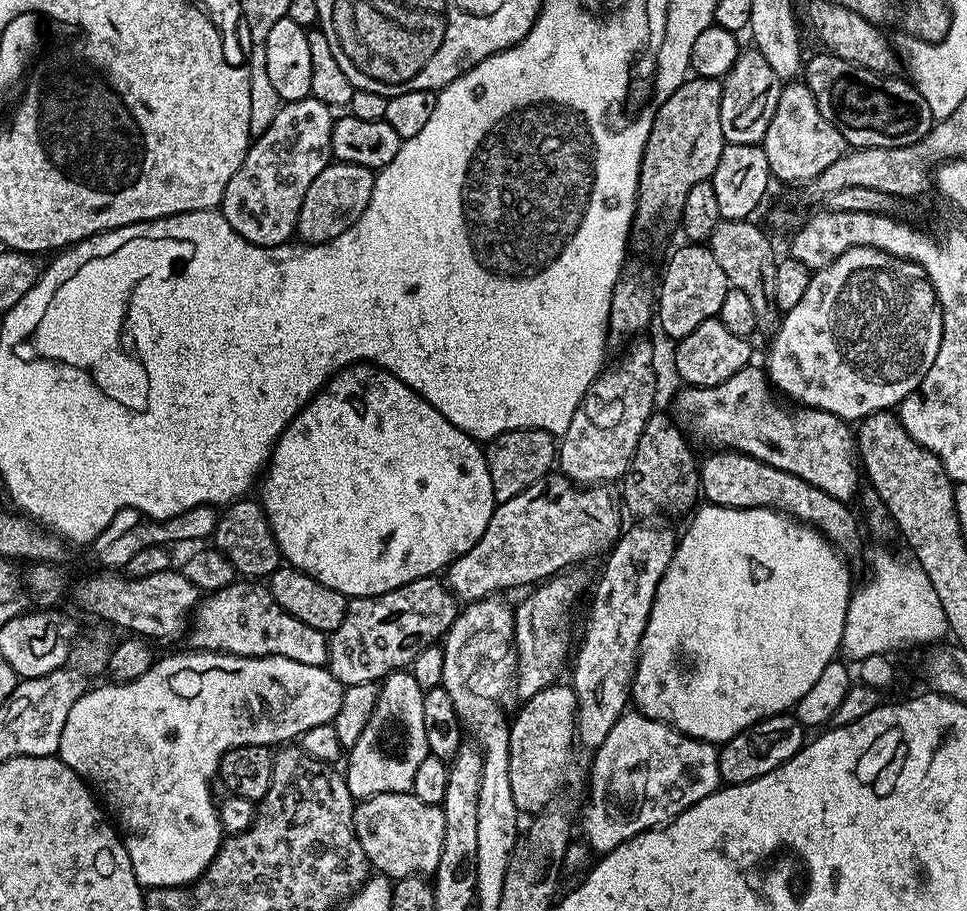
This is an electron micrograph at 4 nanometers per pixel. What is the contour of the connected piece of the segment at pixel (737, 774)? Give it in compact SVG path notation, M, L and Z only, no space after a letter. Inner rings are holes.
M795 715L767 716L764 720L751 724L746 730L734 734L734 738L730 738L726 743L719 745L718 770L721 781L725 785L745 784L754 778L762 778L762 774L770 774L770 770L794 758L794 754L798 754L805 743L806 729Z

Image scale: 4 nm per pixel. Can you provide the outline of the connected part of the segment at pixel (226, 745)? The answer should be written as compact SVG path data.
M187 651L180 652L177 656L164 656L161 660L159 657L152 663L150 670L146 670L142 678L134 678L134 682L125 684L104 682L101 688L93 687L86 691L74 702L70 714L67 715L58 751L60 761L70 766L70 770L74 770L91 785L95 795L107 805L110 812L110 807L112 807L111 815L122 833L124 849L126 854L130 854L136 880L144 890L191 886L200 879L200 875L208 869L210 862L218 854L222 843L222 829L218 804L212 799L212 781L217 779L220 760L225 754L238 746L254 746L255 744L280 746L285 742L295 741L297 737L310 731L312 727L331 724L336 719L344 697L345 685L339 684L327 667L306 666L302 662L294 662L290 658L281 656L232 656L228 652Z

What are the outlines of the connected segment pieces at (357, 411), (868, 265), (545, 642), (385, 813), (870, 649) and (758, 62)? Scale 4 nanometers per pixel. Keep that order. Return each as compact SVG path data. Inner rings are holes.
M352 364L336 373L326 387L317 392L314 399L288 424L286 430L272 450L272 458L266 465L266 471L259 481L258 499L264 507L270 530L280 547L281 557L291 567L314 577L322 586L338 590L343 596L381 596L398 586L406 586L423 576L436 576L447 569L453 560L457 560L486 530L497 502L490 482L488 457L485 449L468 436L458 426L451 424L441 412L434 410L426 398L422 398L406 382L402 382L393 372L378 368L374 364Z
M851 248L825 268L815 269L810 286L806 286L806 294L802 294L798 306L783 313L774 332L776 337L772 340L772 349L768 352L768 364L766 363L768 379L777 393L785 392L789 396L787 399L796 400L792 402L797 405L817 408L823 412L840 416L849 422L859 422L865 416L875 412L895 409L916 388L920 387L922 378L930 370L930 366L934 366L934 358L940 356L945 327L944 310L940 306L940 301L936 299L936 291L932 289L931 282L928 281L924 269L919 264L890 252L883 252L880 248Z
M565 570L535 585L520 605L515 605L516 635L514 637L514 688L521 701L529 700L538 690L548 688L561 679L560 667L564 655L574 640L568 637L568 627L576 612L576 603L588 584L588 576L580 570Z
M387 792L356 804L356 837L369 865L393 881L413 874L432 874L444 845L446 818L441 805L422 802L411 792Z
M880 546L872 556L872 573L868 581L861 588L859 585L848 599L840 647L852 662L888 654L891 648L904 648L907 644L928 646L943 641L946 636L948 623L930 578L926 578L919 564L911 559L903 560L884 548L887 547Z
M754 46L741 51L730 71L722 77L722 134L729 144L763 145L766 130L774 118L774 110L778 110L778 98L782 81L770 62Z

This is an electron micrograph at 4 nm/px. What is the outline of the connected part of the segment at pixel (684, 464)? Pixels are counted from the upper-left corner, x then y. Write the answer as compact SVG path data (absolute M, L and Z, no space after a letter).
M661 410L653 411L646 422L642 438L632 455L628 472L622 478L622 504L632 518L656 518L659 512L688 512L697 507L700 491L698 456L688 445L689 437L679 432L677 421Z

